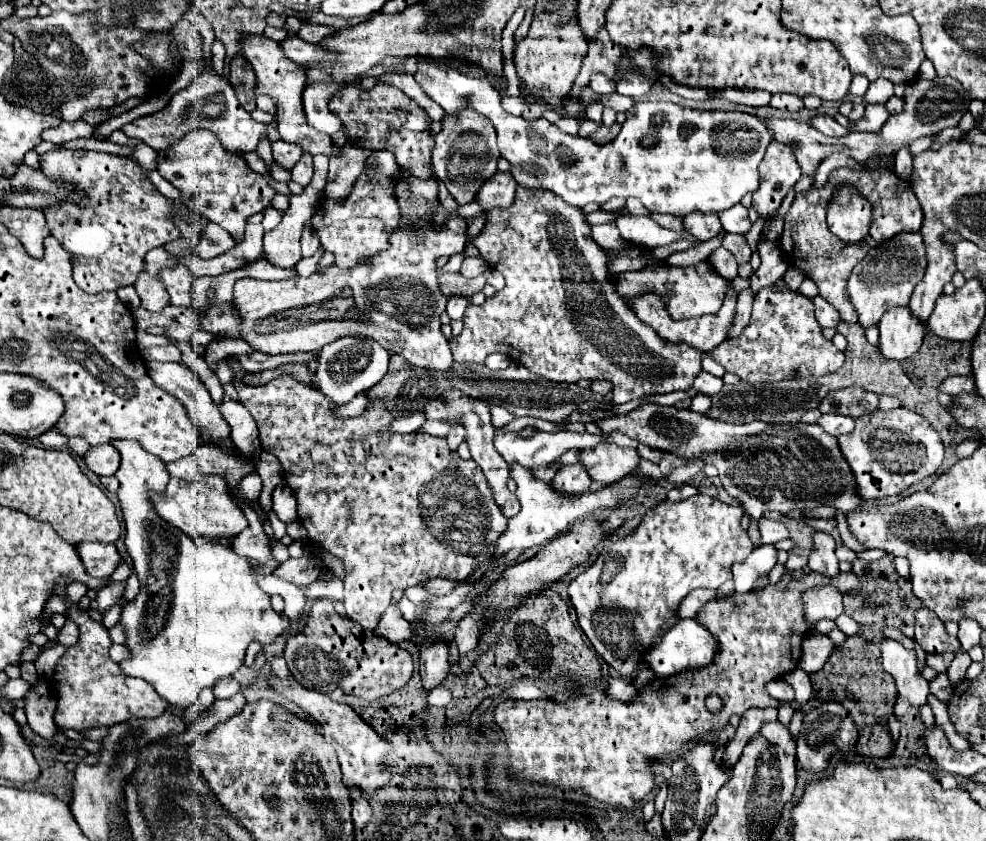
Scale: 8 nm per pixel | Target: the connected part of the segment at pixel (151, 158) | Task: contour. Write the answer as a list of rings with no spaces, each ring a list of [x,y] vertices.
[[[143,143],[135,145],[135,149],[133,149],[133,153],[131,153],[129,157],[131,157],[131,159],[137,159],[137,163],[139,163],[143,169],[155,169],[155,167],[157,167],[157,163],[155,163],[157,151],[151,149],[151,147],[147,147],[147,145],[143,145]]]

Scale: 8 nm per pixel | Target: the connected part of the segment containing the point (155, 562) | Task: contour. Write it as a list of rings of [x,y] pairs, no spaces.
[[[113,439],[111,445],[121,455],[121,467],[117,469],[115,477],[121,483],[117,495],[121,501],[123,521],[127,525],[125,547],[133,559],[133,567],[141,583],[139,595],[121,613],[129,657],[119,665],[125,675],[145,679],[149,685],[153,685],[153,689],[171,705],[187,709],[199,699],[205,687],[213,687],[217,679],[233,675],[243,665],[245,649],[253,639],[271,643],[279,633],[283,633],[283,629],[289,627],[289,619],[283,619],[271,607],[271,597],[257,587],[247,557],[237,555],[229,545],[219,541],[193,539],[181,529],[153,515],[153,509],[149,507],[149,491],[163,491],[169,481],[167,467],[157,455],[147,453],[141,443],[133,439]]]

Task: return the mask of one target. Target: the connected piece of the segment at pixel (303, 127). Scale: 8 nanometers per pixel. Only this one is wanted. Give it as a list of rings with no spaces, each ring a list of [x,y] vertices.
[[[263,35],[245,37],[241,53],[253,65],[255,75],[257,75],[255,95],[267,95],[269,99],[273,99],[273,103],[277,107],[277,121],[279,121],[281,139],[299,143],[303,147],[303,151],[307,151],[311,155],[317,155],[317,153],[325,153],[331,157],[337,155],[337,151],[331,147],[331,139],[327,135],[321,135],[319,131],[313,131],[307,125],[307,119],[303,113],[303,103],[301,103],[301,91],[305,89],[305,83],[307,83],[307,69],[303,65],[297,65],[291,59],[287,59],[281,45],[263,37]]]

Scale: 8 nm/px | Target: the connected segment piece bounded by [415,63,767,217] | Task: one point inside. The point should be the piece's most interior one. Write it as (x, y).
(654, 158)

